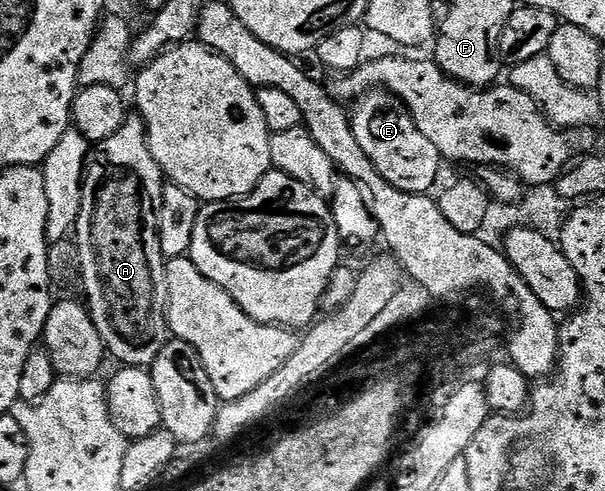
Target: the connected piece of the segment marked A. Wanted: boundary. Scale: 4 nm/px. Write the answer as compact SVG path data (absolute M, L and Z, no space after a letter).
M139 114L125 115L122 126L91 149L84 165L81 210L74 229L80 280L88 295L87 310L92 315L94 326L98 326L98 334L102 334L107 355L129 368L151 366L170 339L166 257L162 254L156 233L156 210L165 183L166 177L150 150L148 131Z

